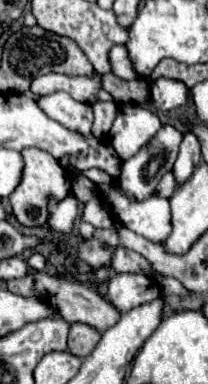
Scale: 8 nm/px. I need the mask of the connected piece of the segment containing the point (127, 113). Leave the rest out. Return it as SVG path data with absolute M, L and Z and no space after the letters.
M136 103L118 105L118 113L110 129L110 143L116 147L122 159L130 159L156 135L160 125L162 123L156 113Z

